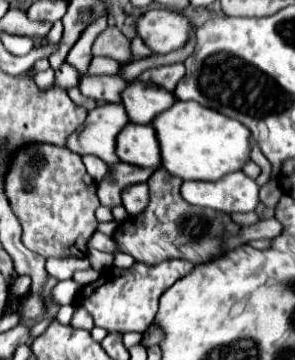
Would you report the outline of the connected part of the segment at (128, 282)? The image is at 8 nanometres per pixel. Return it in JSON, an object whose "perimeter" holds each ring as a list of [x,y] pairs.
{"perimeter":[[[166,259],[166,261],[156,263],[156,265],[134,263],[128,269],[110,267],[106,271],[102,271],[102,275],[94,283],[82,287],[80,305],[92,315],[92,319],[98,327],[104,327],[110,333],[112,331],[144,333],[156,317],[160,295],[172,283],[176,283],[178,279],[188,275],[188,271],[194,271],[194,267],[196,267],[194,263],[182,261],[182,259]]]}

